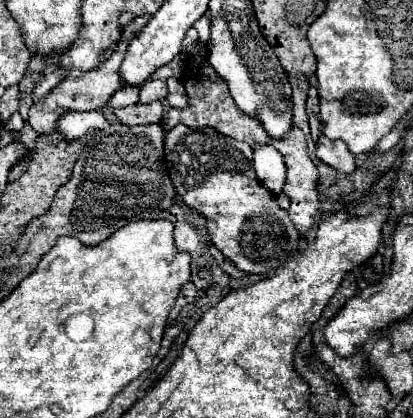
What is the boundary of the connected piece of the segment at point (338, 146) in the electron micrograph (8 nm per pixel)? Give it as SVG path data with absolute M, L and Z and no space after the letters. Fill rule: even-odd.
M322 135L316 143L316 155L320 161L328 163L336 171L352 173L356 169L356 159L342 141L330 141Z

